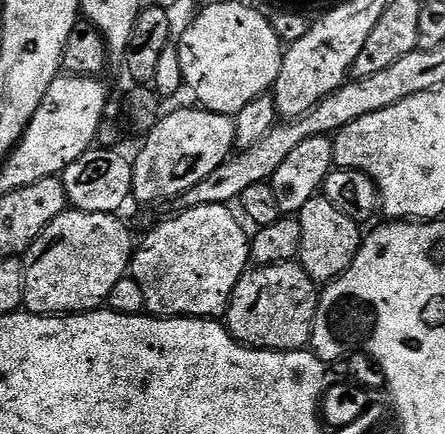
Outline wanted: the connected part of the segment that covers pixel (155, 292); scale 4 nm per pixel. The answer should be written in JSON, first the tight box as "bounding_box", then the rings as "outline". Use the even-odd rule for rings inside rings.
{"bounding_box":[130,204,250,318],"outline":[[[226,204],[194,206],[177,211],[177,216],[164,220],[135,249],[130,275],[142,286],[145,309],[161,318],[220,318],[228,311],[228,302],[238,282],[250,268],[250,236],[240,225],[233,209]]]}

